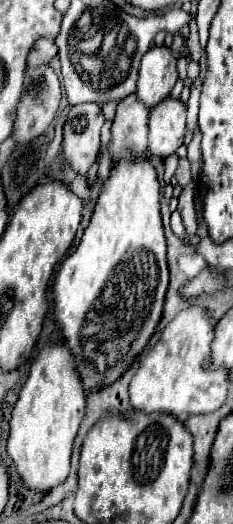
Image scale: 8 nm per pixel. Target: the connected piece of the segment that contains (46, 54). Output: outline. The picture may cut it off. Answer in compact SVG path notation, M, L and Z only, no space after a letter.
M41 37L41 39L33 45L33 51L29 53L27 67L37 67L37 65L41 65L41 63L49 63L55 55L57 55L57 45L55 45L55 41Z

